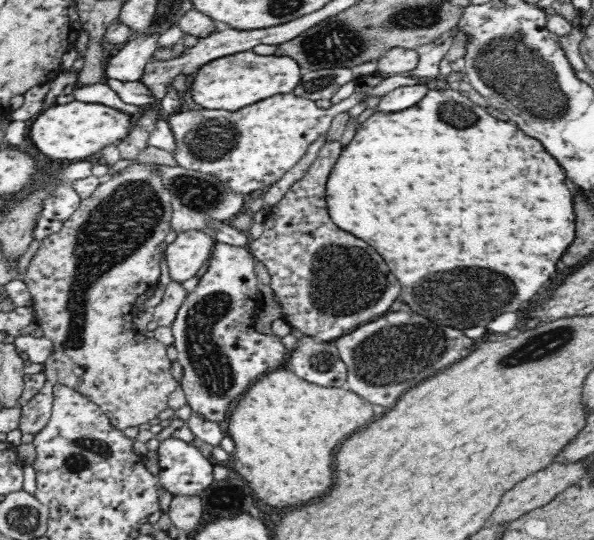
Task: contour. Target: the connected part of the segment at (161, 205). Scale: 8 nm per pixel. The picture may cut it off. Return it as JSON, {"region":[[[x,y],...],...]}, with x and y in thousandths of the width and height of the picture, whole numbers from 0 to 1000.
{"region":[[[224,304],[173,331],[155,363],[135,370],[121,398],[104,424],[71,441],[37,515],[51,539],[72,622],[88,631],[88,652],[71,674],[76,713],[35,752],[32,794],[40,804],[61,806],[84,780],[94,713],[108,713],[150,737],[202,798],[263,774],[283,756],[283,733],[296,719],[278,637],[259,626],[234,626],[222,609],[222,593],[232,578],[229,552],[268,522],[271,467],[266,452],[278,446],[288,424],[286,359],[259,306]]]}

